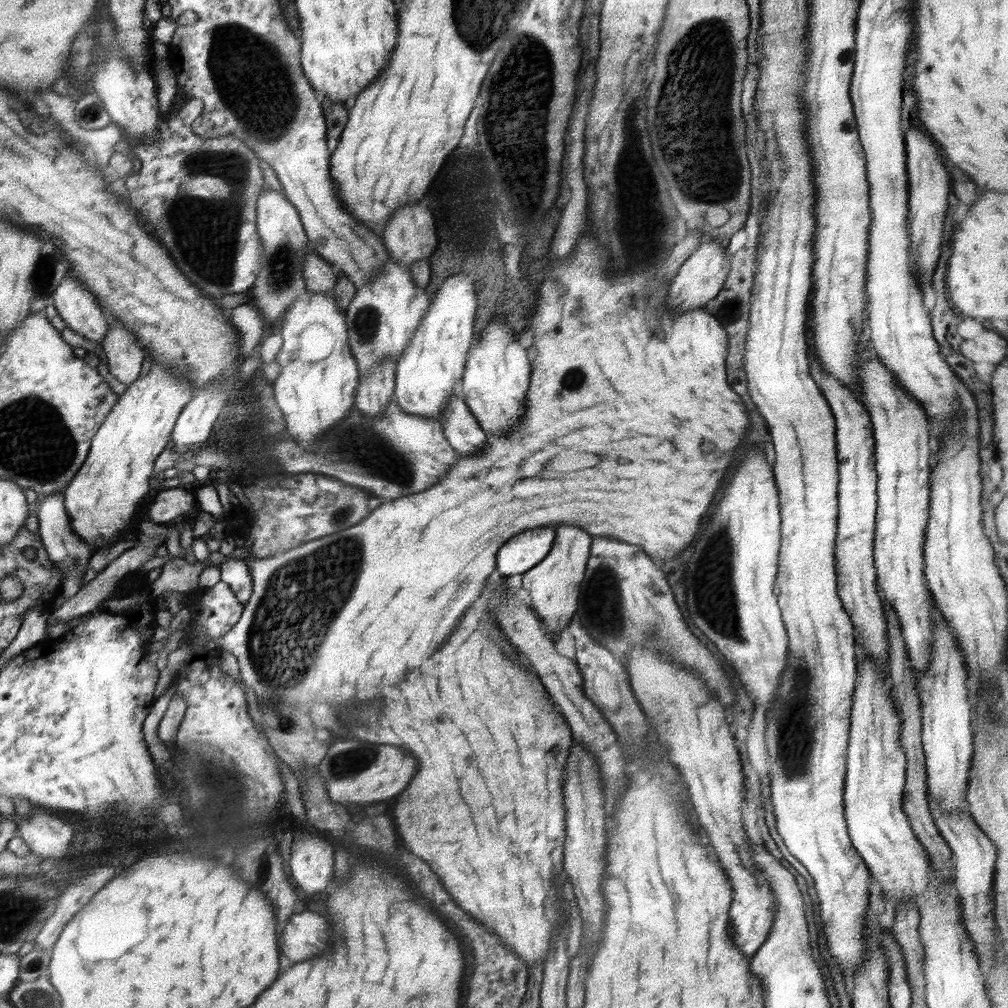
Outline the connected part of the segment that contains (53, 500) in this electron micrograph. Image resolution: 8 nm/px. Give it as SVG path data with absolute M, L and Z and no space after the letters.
M54 491L45 495L38 510L38 533L40 534L40 541L43 542L50 556L50 560L64 574L64 597L69 599L76 595L80 591L80 588L82 588L82 580L94 551L84 542L84 539L80 535L76 535L72 531L70 519L68 519L65 510L63 491Z

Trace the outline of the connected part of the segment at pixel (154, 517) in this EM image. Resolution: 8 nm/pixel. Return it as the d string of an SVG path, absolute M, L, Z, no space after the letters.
M179 487L168 489L147 505L145 518L153 523L165 524L179 514L196 509L194 496Z

